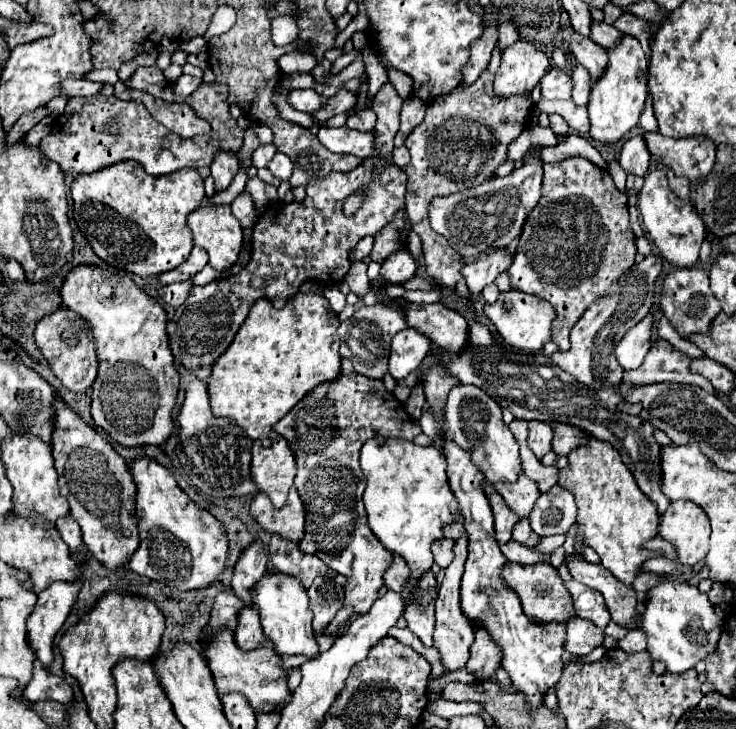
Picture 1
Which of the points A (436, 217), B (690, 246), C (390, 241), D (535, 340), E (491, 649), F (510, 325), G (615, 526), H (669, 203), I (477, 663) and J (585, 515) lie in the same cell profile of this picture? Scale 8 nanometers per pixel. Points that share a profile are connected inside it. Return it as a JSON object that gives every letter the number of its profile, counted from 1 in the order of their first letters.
{"A":1,"B":2,"C":3,"D":4,"E":5,"F":4,"G":6,"H":2,"I":5,"J":6}

